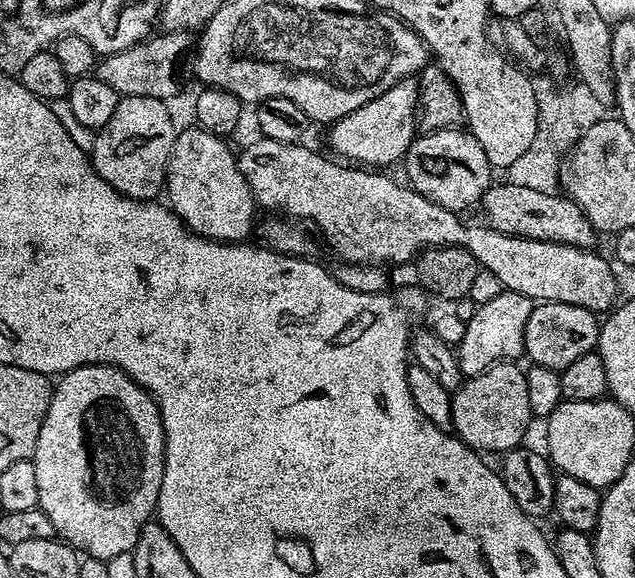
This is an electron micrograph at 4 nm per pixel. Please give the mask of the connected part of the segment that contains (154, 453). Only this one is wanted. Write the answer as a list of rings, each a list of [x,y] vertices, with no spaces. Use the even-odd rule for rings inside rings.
[[[88,364],[82,368],[72,368],[54,383],[51,406],[47,406],[47,418],[43,418],[43,430],[39,430],[39,442],[35,446],[32,462],[35,466],[35,475],[39,486],[37,507],[43,510],[43,514],[47,514],[47,518],[51,518],[57,536],[64,543],[72,546],[78,553],[94,556],[103,561],[115,558],[115,554],[132,552],[143,526],[154,519],[159,498],[159,486],[163,486],[165,435],[163,434],[159,406],[153,401],[153,396],[148,390],[139,386],[123,369],[116,368],[114,364]]]

